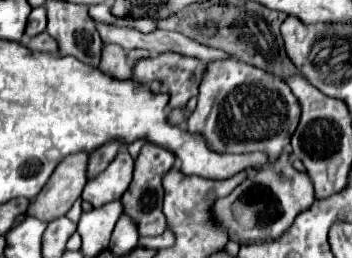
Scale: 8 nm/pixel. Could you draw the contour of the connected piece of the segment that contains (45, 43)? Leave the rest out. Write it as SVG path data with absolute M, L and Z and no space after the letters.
M43 32L39 36L33 36L31 40L27 40L27 46L31 50L39 50L39 52L53 52L53 54L57 52L57 42L47 32Z

